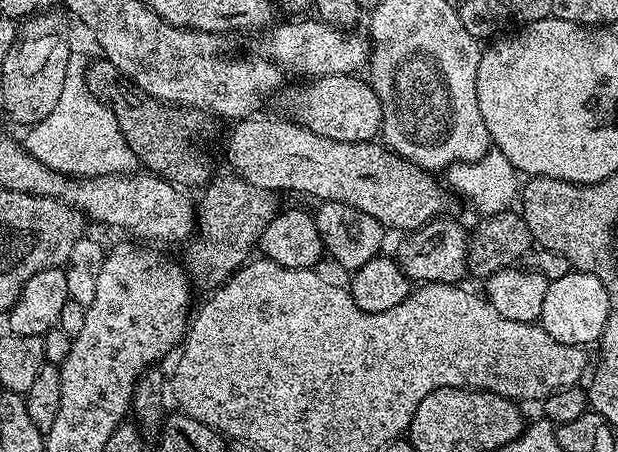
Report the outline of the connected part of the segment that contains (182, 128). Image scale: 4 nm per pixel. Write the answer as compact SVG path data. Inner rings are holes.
M96 58L96 62L86 63L83 71L85 84L93 97L110 105L129 148L133 148L137 156L140 167L180 188L206 186L213 177L211 162L201 147L191 143L191 138L206 132L208 115L202 110L193 110L186 106L168 106L167 103L141 92L141 88L131 82L120 80L108 58Z

